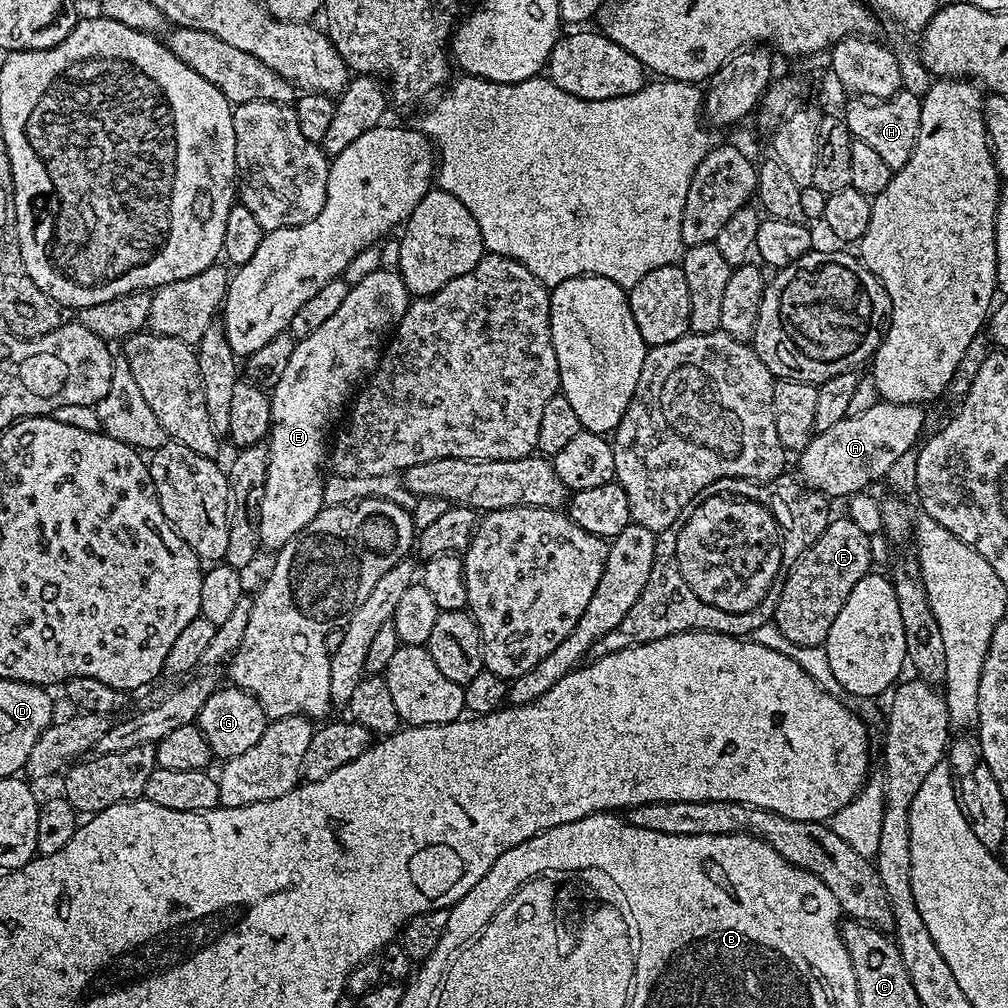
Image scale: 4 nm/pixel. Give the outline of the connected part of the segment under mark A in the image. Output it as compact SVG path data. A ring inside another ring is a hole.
M875 403L860 413L844 416L842 422L834 422L830 430L813 435L798 456L803 483L829 498L849 498L871 489L875 480L882 479L908 451L911 453L917 447L925 409L919 404Z

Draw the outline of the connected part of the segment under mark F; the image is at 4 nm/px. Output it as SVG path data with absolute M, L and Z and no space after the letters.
M849 518L833 519L826 531L806 550L799 560L791 565L792 573L786 576L782 588L782 598L778 598L778 606L774 622L790 642L798 642L798 646L821 647L827 641L830 634L830 626L834 626L834 618L838 618L838 610L850 598L850 590L858 586L863 576L869 575L872 564L872 544L870 536L864 533Z

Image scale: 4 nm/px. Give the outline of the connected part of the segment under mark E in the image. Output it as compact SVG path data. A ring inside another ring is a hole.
M381 270L368 274L366 278L362 278L362 282L349 287L346 302L342 302L342 307L320 329L314 330L314 334L310 334L305 340L297 340L296 349L294 354L290 354L290 363L287 364L282 379L279 380L278 386L270 390L272 430L266 444L268 474L258 496L258 501L260 500L258 531L261 545L265 549L283 548L289 540L293 540L298 533L303 532L311 520L320 513L320 509L325 507L326 472L323 472L320 467L323 464L325 467L326 464L326 445L329 443L330 433L337 427L336 419L340 415L340 419L345 415L346 405L353 399L354 393L380 365L382 349L387 345L392 333L396 331L400 319L406 314L409 303L410 293L399 271Z

